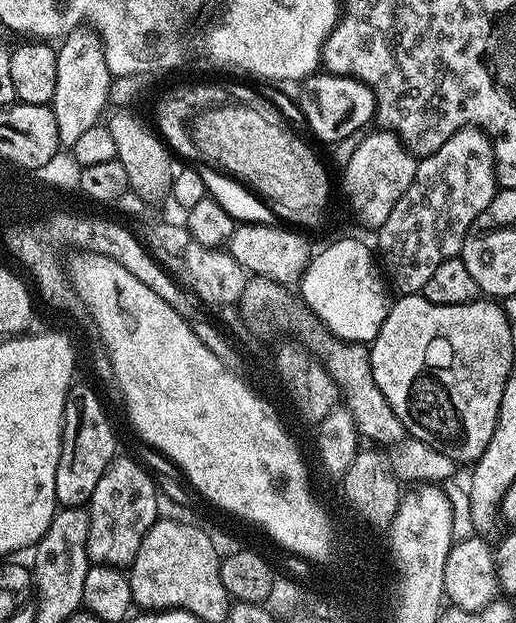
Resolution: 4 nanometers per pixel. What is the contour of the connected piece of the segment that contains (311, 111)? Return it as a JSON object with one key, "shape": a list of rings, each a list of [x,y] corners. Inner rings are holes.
{"shape":[[[317,71],[299,82],[298,89],[300,113],[304,116],[305,123],[312,128],[313,135],[320,141],[344,141],[352,136],[355,138],[371,126],[368,124],[373,124],[376,116],[376,96],[369,85],[358,79]]]}

